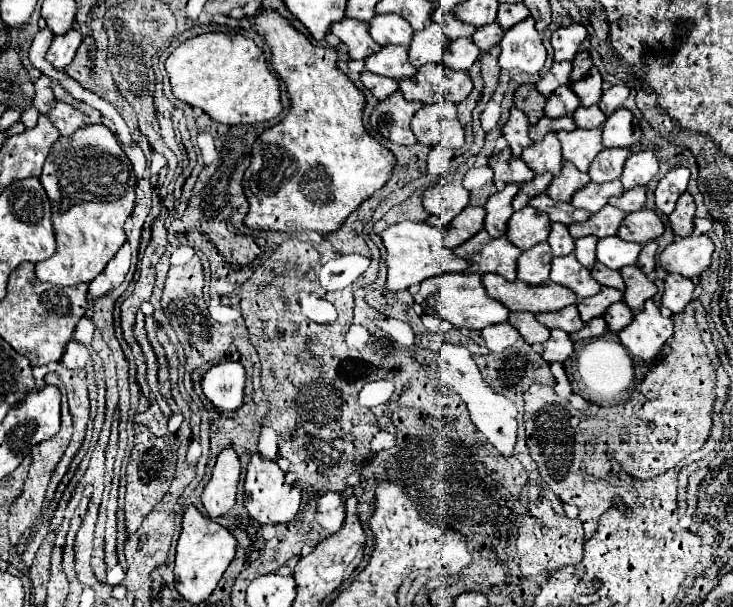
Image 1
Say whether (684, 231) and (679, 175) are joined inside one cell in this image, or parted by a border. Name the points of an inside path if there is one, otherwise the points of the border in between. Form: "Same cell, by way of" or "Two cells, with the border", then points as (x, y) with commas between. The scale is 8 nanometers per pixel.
Two cells, with the border (668, 215), (670, 215), (670, 213), (674, 211), (677, 200), (680, 198), (680, 195), (683, 195), (687, 190)

